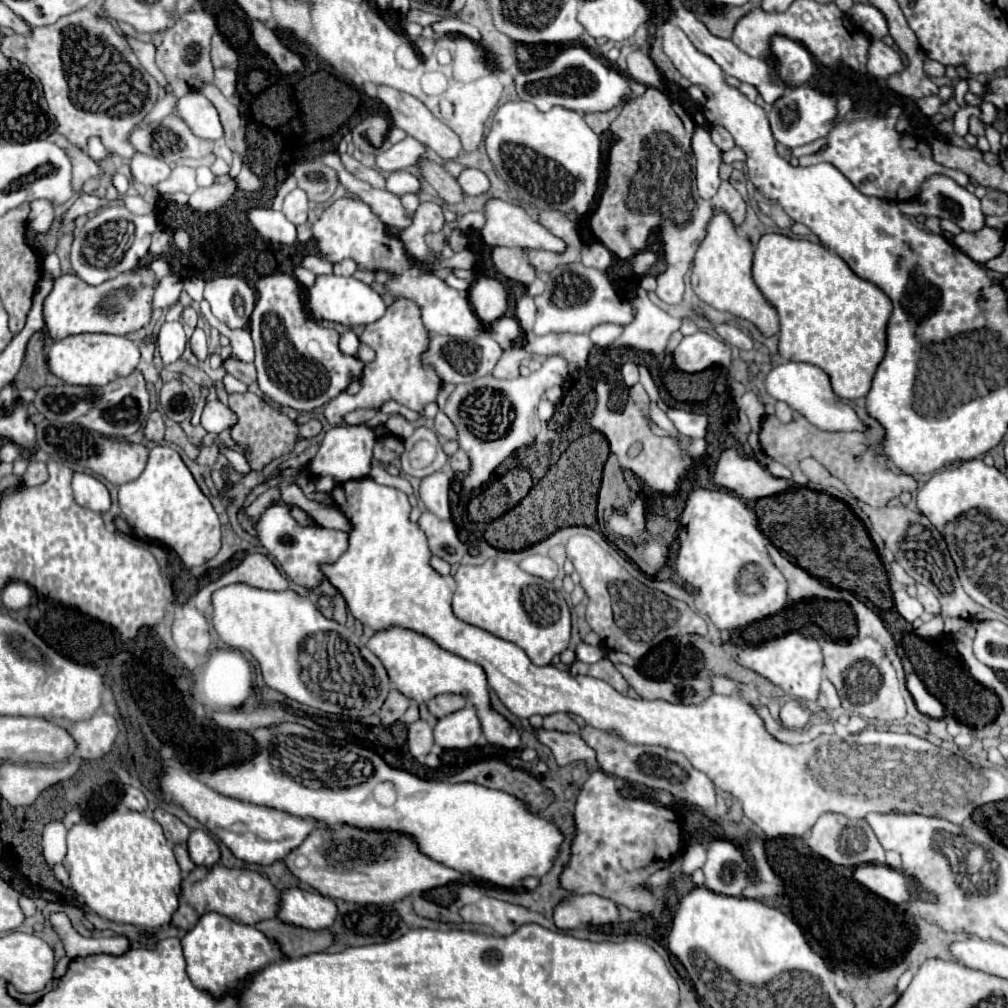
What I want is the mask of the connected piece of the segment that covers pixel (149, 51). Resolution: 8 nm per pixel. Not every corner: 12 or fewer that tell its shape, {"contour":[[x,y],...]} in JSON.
{"contour":[[128,38],[140,64],[166,88],[166,78],[154,62],[154,44]]}

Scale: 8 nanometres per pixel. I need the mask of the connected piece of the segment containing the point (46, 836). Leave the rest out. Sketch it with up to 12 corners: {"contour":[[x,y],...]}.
{"contour":[[60,820],[44,826],[42,846],[50,866],[66,856],[66,828]]}

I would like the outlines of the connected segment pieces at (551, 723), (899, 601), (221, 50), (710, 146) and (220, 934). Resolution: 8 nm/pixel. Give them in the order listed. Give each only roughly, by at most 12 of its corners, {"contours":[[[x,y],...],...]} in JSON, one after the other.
{"contours":[[[568,714],[544,718],[546,730],[580,732]],[[892,584],[894,606],[908,622],[924,614],[904,586]],[[216,32],[212,36],[212,64],[238,70],[238,54]],[[704,128],[692,138],[698,160],[698,192],[712,198],[718,191],[722,150]],[[202,914],[180,942],[192,984],[236,994],[284,958],[254,926]]]}

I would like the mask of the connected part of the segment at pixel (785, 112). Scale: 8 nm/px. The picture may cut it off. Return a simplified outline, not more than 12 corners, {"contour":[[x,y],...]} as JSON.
{"contour":[[788,88],[768,114],[788,148],[828,136],[836,94]]}

